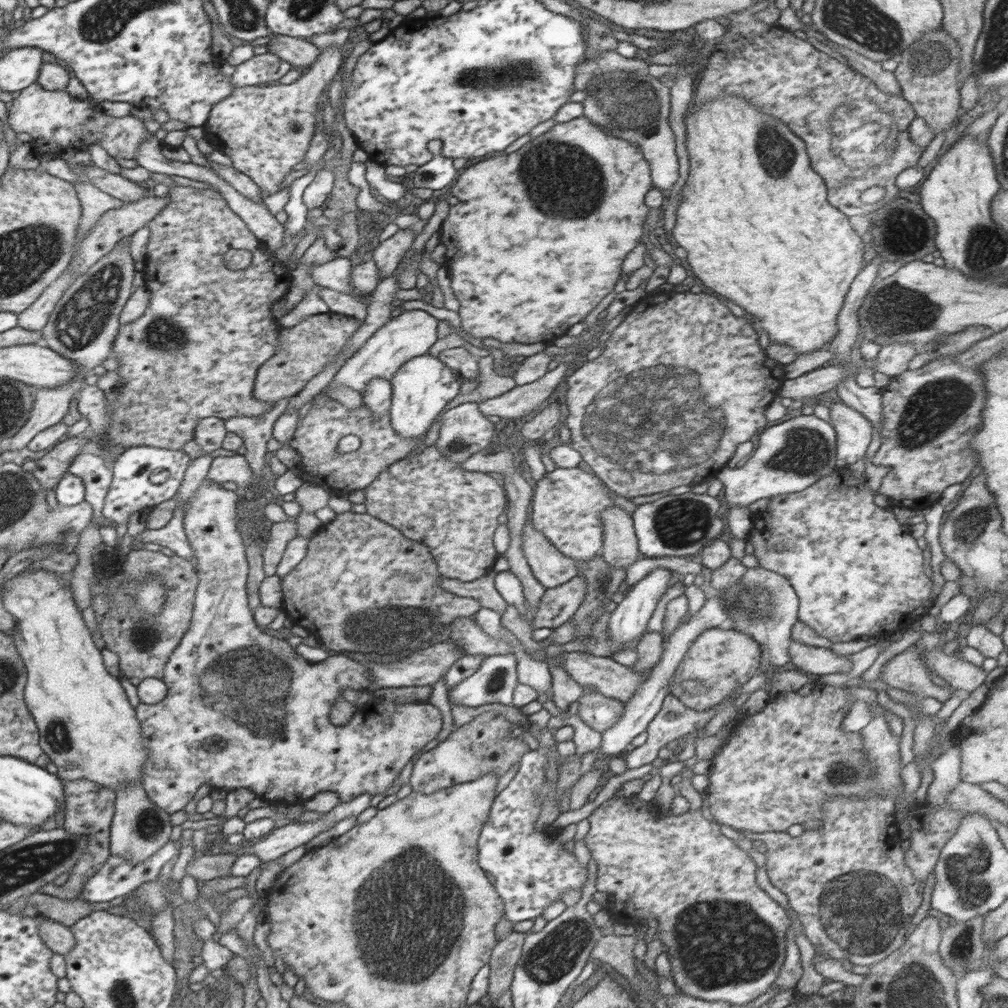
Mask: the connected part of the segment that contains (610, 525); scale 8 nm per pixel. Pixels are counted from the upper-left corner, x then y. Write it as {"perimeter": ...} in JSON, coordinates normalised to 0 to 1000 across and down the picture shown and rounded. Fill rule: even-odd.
{"perimeter":[[[610,501],[598,506],[597,552],[609,564],[623,564],[635,556],[636,549],[629,527],[628,513]]]}

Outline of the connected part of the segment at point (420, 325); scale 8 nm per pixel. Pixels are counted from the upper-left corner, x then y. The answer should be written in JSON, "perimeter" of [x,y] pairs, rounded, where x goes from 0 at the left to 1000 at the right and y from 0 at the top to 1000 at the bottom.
{"perimeter":[[[418,307],[401,309],[397,313],[387,315],[385,321],[375,326],[361,343],[335,366],[329,378],[359,389],[372,375],[388,377],[408,355],[425,350],[425,346],[435,337],[435,319],[435,316]]]}

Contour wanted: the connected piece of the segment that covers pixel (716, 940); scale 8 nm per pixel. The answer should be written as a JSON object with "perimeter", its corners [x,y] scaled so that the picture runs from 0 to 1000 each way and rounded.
{"perimeter":[[[615,791],[614,793],[603,793],[599,798],[593,800],[583,811],[585,822],[579,831],[581,839],[585,843],[586,851],[591,854],[591,881],[593,885],[601,885],[604,888],[603,902],[607,907],[615,907],[619,915],[628,915],[636,919],[643,915],[643,911],[653,913],[653,929],[661,938],[661,945],[666,954],[666,970],[671,980],[678,986],[688,988],[690,991],[714,994],[718,993],[726,997],[743,997],[746,993],[764,982],[767,974],[772,970],[774,960],[780,952],[780,923],[785,918],[782,908],[772,895],[768,894],[762,886],[754,882],[750,876],[750,858],[742,846],[728,835],[728,833],[717,828],[715,819],[710,814],[704,814],[696,810],[695,802],[688,807],[677,809],[663,808],[657,810],[656,804],[652,802],[649,795],[636,795],[630,791]]]}

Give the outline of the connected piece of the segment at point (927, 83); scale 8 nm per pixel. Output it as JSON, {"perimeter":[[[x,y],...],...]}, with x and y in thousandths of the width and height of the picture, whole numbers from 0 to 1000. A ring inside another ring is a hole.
{"perimeter":[[[936,27],[915,36],[891,58],[892,63],[887,71],[893,85],[894,94],[905,104],[910,116],[919,117],[921,123],[929,128],[930,134],[940,128],[942,122],[951,118],[952,106],[952,46]]]}

